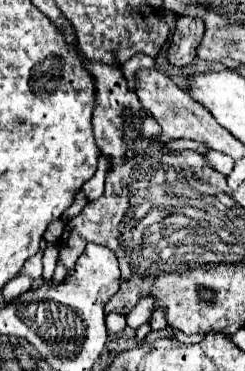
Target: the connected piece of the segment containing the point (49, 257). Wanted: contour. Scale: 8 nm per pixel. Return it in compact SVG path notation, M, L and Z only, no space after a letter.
M48 244L44 250L44 274L42 274L44 282L52 278L54 268L56 268L56 258L58 258L58 244Z

